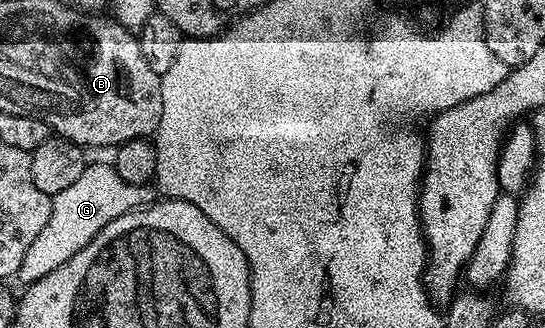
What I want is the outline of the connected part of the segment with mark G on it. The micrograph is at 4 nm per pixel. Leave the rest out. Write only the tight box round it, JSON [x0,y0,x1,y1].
[17,163,157,286]

